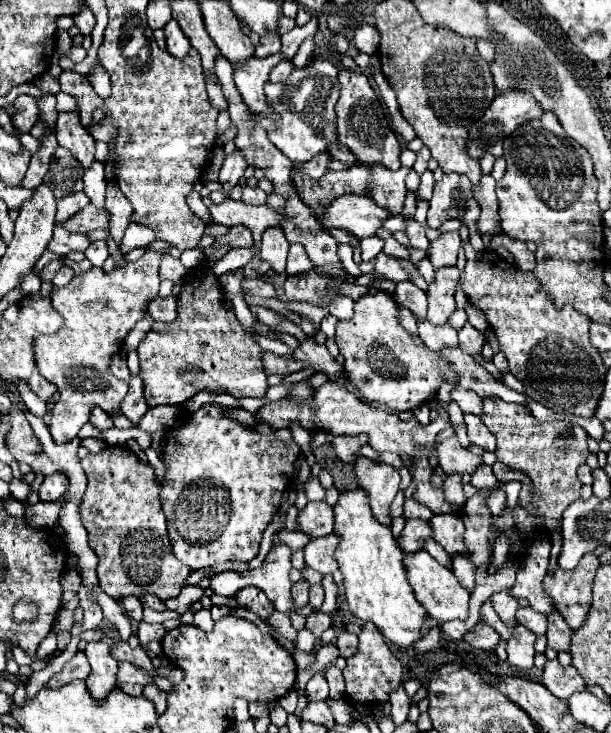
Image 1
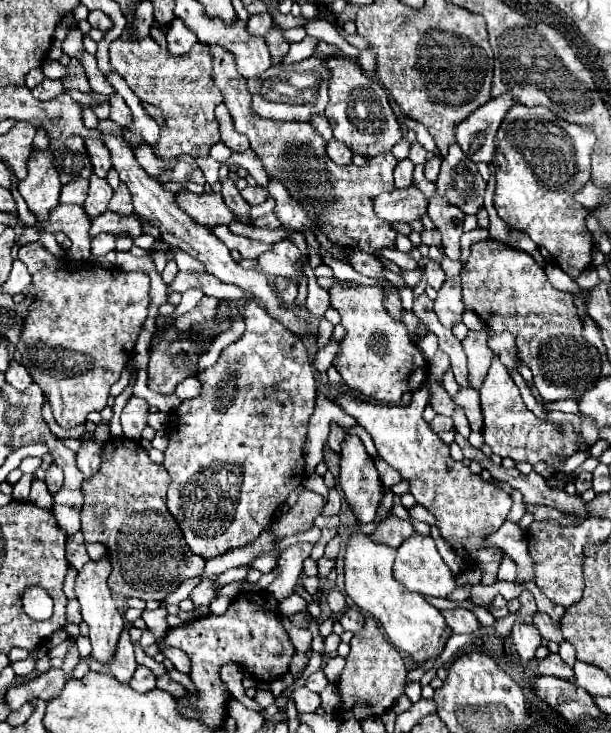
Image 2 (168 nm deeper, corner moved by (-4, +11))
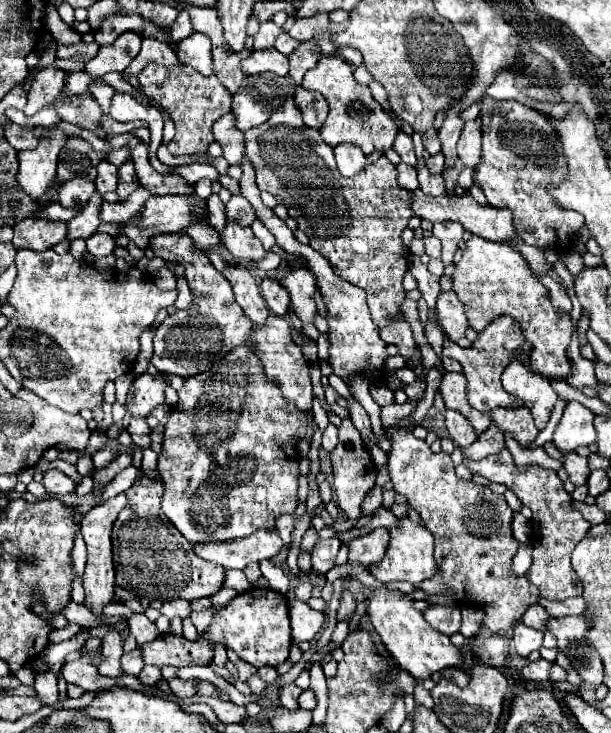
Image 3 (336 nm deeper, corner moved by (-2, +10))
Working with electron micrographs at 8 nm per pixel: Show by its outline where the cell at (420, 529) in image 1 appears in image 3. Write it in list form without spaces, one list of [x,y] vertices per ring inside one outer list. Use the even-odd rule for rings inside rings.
[[[378,528],[368,536],[356,538],[348,542],[348,560],[352,564],[364,564],[364,566],[370,566],[372,562],[380,562],[384,550],[388,548],[388,540],[390,536],[386,528]]]

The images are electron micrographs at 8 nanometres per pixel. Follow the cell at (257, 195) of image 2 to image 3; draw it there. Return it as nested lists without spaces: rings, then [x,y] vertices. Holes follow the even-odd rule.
[[[232,196],[230,202],[226,204],[226,220],[232,220],[240,226],[250,226],[256,220],[256,216],[254,216],[254,210],[246,198]]]

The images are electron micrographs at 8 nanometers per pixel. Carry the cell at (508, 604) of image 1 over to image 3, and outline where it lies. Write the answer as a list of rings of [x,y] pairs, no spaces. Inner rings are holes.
[[[536,604],[536,606],[530,606],[528,610],[526,610],[526,614],[524,614],[524,624],[526,626],[530,626],[530,628],[536,628],[536,630],[542,630],[544,628],[544,622],[548,622],[548,612],[540,606],[540,604]]]

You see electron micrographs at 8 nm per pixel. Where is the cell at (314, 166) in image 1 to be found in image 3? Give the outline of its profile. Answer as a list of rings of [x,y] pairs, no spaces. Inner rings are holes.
[[[340,144],[334,148],[336,164],[342,176],[354,176],[366,166],[366,154],[360,150],[360,146],[352,144]]]

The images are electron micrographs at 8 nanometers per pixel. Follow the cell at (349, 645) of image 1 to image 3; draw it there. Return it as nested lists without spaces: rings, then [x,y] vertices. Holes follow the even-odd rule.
[[[344,590],[344,592],[342,592],[342,598],[340,598],[338,620],[352,618],[352,616],[354,616],[354,610],[356,610],[356,600],[354,600],[354,596],[352,596],[352,592],[350,592],[350,590]]]

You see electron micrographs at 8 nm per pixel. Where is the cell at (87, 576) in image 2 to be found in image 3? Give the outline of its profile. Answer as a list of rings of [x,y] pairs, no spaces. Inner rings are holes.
[[[118,494],[114,498],[110,498],[108,502],[92,508],[80,522],[82,528],[82,538],[86,542],[86,550],[88,550],[88,562],[86,562],[86,572],[82,576],[82,584],[84,584],[84,592],[86,592],[86,608],[90,608],[96,616],[102,614],[102,608],[106,604],[112,602],[112,594],[114,594],[114,562],[112,562],[112,524],[118,518],[120,510],[128,504],[126,494]]]

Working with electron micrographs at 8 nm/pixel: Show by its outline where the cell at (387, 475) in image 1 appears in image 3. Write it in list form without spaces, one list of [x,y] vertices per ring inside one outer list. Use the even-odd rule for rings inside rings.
[[[344,418],[342,426],[338,428],[338,446],[330,452],[330,460],[332,460],[332,470],[334,470],[334,492],[336,492],[338,506],[350,520],[358,520],[360,504],[376,482],[376,466],[374,466],[370,454],[366,452],[360,432],[356,430],[356,426],[352,424],[350,418]]]

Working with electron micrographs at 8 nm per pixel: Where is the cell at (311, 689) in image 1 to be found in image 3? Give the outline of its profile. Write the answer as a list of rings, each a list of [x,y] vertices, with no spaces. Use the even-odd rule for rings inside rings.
[[[310,688],[304,690],[304,692],[300,694],[300,698],[298,698],[298,706],[304,708],[304,710],[314,710],[314,708],[316,708],[316,696],[314,696],[314,692],[312,692]]]

